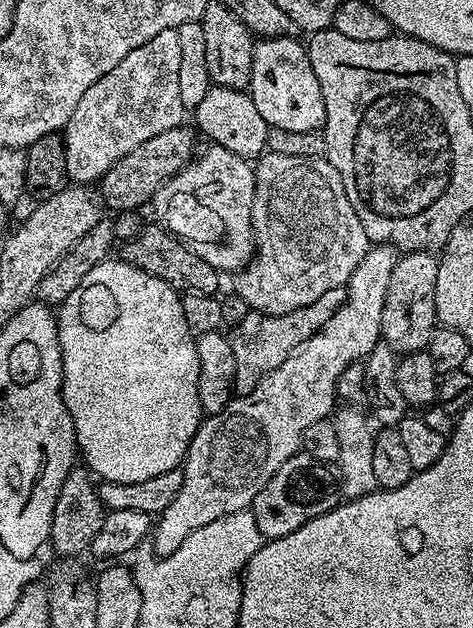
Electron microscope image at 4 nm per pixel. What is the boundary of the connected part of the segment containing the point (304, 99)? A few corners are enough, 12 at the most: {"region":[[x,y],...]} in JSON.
{"region":[[261,38],[250,94],[269,127],[320,131],[322,89],[299,38]]}

